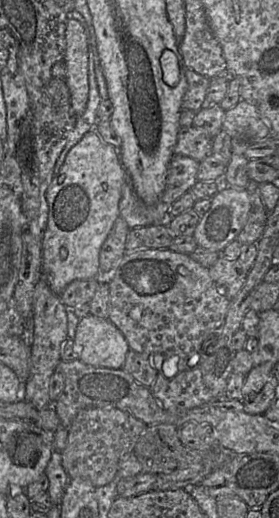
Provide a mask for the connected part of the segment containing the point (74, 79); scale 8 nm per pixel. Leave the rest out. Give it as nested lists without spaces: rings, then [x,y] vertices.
[[[69,16],[65,42],[64,59],[52,67],[52,74],[65,80],[71,95],[72,112],[78,118],[85,111],[88,101],[88,42],[81,23]]]

